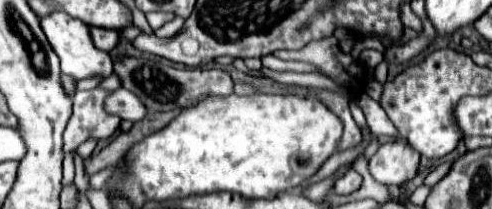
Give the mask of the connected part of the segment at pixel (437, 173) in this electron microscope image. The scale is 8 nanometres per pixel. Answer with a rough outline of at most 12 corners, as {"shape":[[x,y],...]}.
{"shape":[[445,162],[432,170],[424,184],[434,186],[448,173],[453,162]]}

